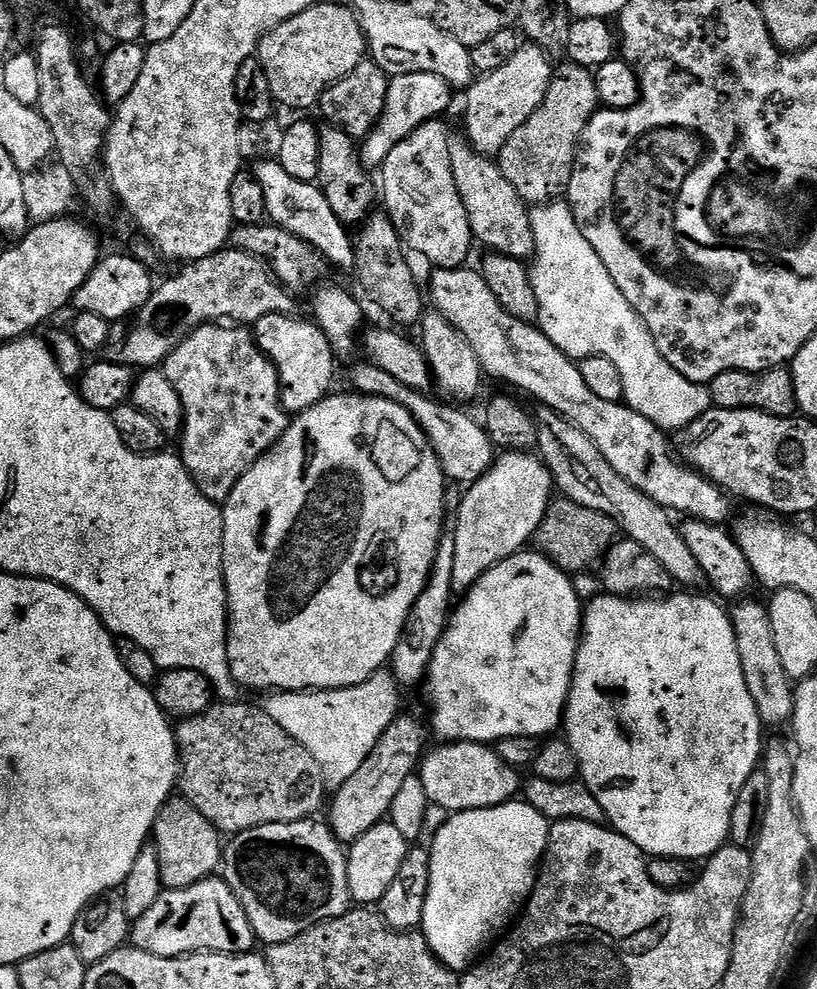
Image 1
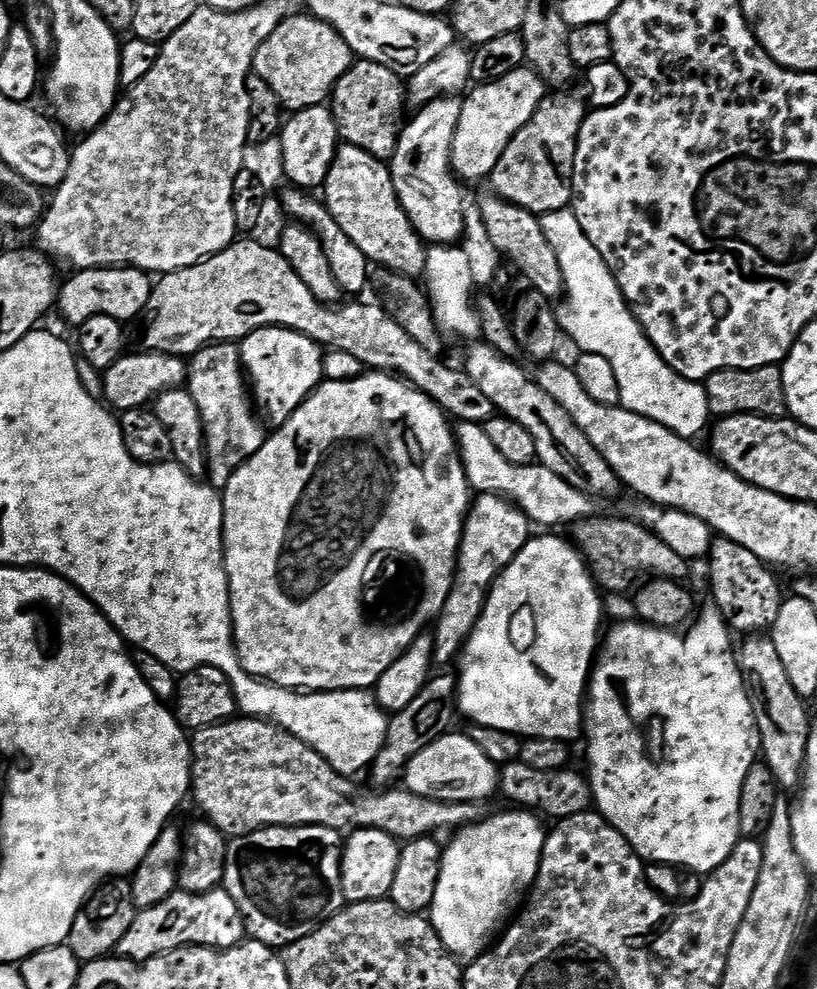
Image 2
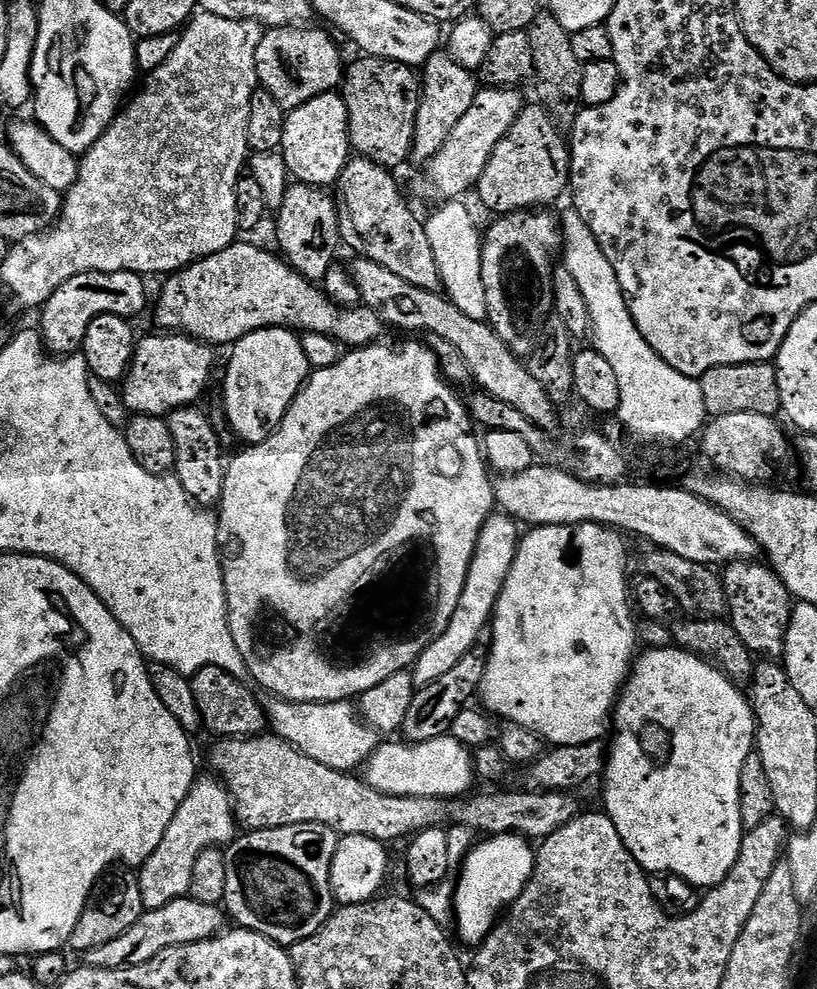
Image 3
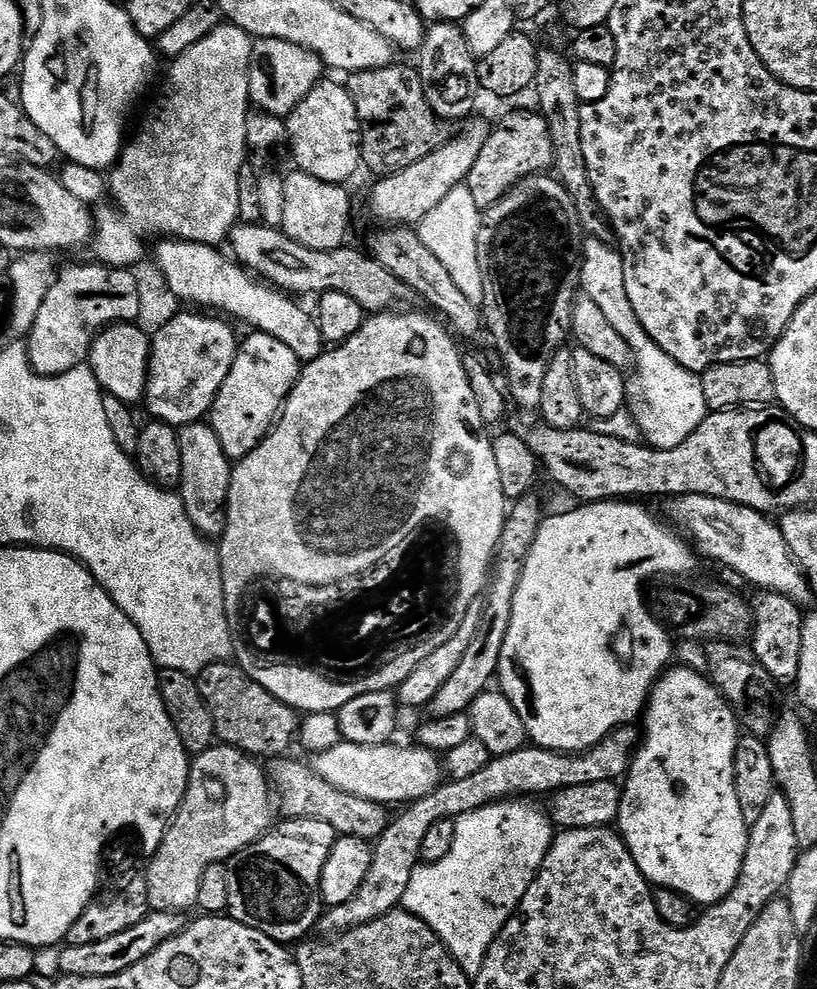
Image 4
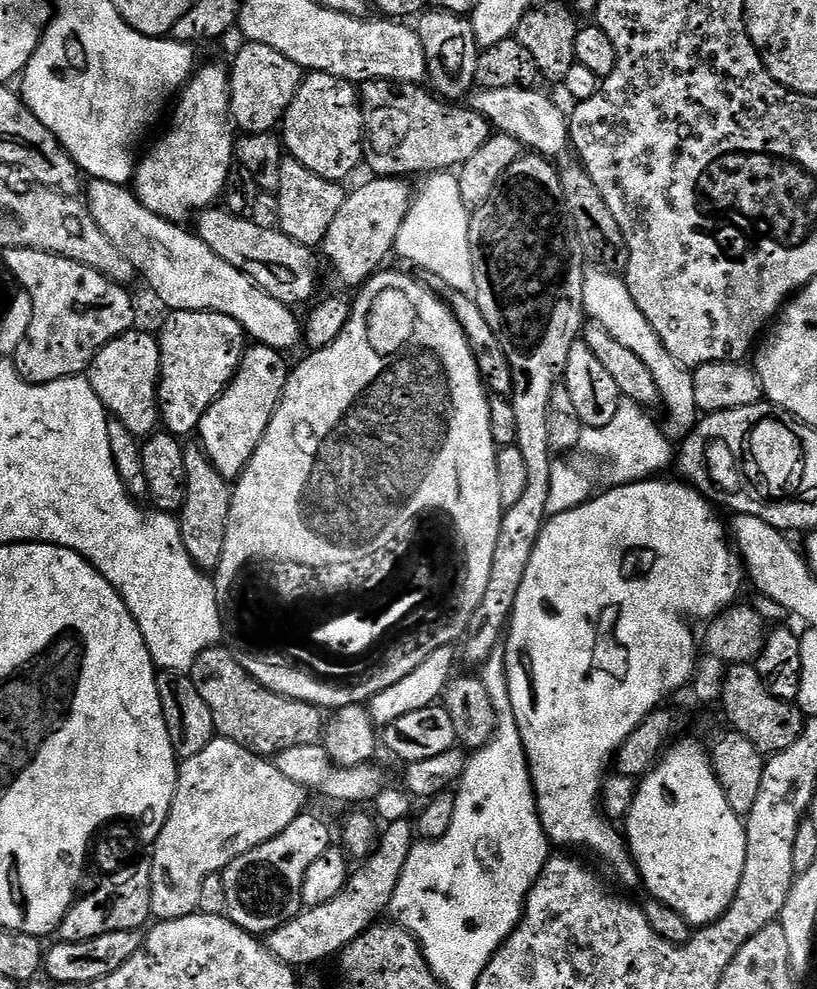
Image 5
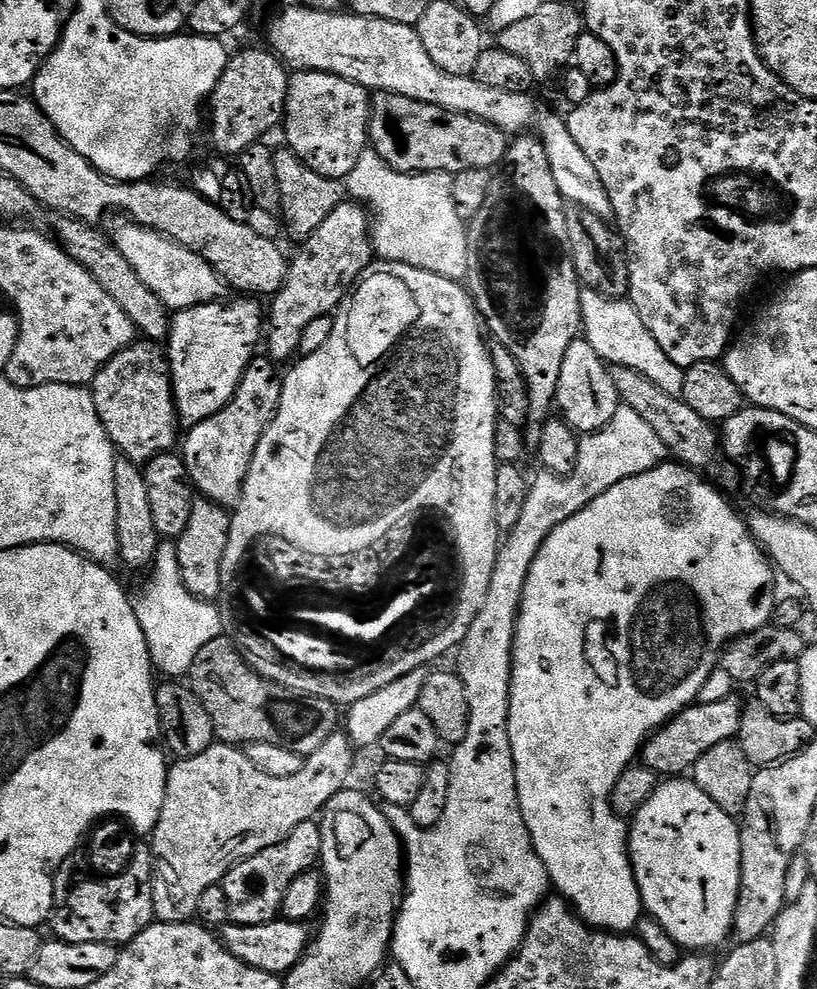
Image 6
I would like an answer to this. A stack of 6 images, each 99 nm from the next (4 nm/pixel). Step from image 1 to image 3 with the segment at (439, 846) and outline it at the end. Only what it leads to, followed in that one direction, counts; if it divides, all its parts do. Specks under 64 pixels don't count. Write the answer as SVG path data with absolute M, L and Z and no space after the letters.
M490 836L481 841L464 857L460 881L454 884L454 925L461 942L471 946L484 943L502 913L522 894L536 865L533 845L523 836Z

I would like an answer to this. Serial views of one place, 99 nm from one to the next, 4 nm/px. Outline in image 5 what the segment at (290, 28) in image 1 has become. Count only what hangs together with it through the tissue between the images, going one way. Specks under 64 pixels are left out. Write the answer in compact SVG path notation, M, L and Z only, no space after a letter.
M244 42L241 45L240 53L233 58L232 64L230 63L230 75L228 77L230 82L230 112L235 127L244 134L271 132L283 121L284 111L288 109L290 102L294 102L294 94L302 79L302 69L294 62L290 62L290 58L286 58L286 54L278 54L278 50L265 44Z

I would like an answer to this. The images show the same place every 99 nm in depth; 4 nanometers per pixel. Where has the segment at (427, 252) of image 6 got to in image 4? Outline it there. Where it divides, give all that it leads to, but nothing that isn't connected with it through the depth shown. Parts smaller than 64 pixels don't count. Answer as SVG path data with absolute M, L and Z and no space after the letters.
M463 184L446 194L446 198L423 217L416 230L426 250L430 250L430 254L434 254L434 258L446 266L450 278L454 278L454 286L458 286L458 290L462 290L462 294L466 294L466 298L478 306L483 302L482 266L478 266L477 238L481 219L481 209L471 197L468 186Z

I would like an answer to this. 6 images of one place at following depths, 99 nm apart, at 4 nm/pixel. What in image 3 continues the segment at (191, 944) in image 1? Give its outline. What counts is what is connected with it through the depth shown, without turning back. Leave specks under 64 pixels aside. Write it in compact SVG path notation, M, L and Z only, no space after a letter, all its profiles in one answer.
M191 898L175 900L161 908L145 910L138 918L138 922L134 922L134 926L126 930L126 934L118 934L114 942L106 942L106 946L98 946L94 950L83 953L82 960L89 968L106 970L138 966L142 962L150 962L154 954L162 954L162 950L170 946L209 940L225 927L224 920L226 921L225 913L217 905L203 904Z

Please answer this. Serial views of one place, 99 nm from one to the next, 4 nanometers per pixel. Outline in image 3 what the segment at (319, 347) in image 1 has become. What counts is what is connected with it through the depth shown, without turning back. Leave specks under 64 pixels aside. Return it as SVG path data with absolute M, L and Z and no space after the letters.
M263 328L262 330L254 330L250 334L246 334L241 340L237 340L235 344L231 345L228 356L228 369L224 372L224 416L228 419L228 428L241 440L241 445L251 446L260 444L275 432L276 427L280 425L285 414L288 412L288 407L292 404L292 399L300 393L304 386L305 380L310 375L310 365L308 359L304 354L304 347L301 339L292 331L286 328Z

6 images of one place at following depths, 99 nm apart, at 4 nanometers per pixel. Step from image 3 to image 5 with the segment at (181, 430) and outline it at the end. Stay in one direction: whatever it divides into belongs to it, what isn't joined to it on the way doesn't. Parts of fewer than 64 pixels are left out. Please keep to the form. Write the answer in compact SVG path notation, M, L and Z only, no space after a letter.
M189 443L184 449L186 458L186 502L178 513L182 542L186 542L186 550L192 561L202 570L214 570L224 556L226 546L226 526L232 505L233 485L218 474L214 462L205 454L199 443Z

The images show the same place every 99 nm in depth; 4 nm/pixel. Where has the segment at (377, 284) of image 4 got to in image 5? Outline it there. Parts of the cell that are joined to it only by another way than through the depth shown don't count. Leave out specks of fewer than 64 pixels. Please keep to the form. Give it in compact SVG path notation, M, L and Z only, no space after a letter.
M209 206L203 209L195 220L194 231L202 238L202 242L206 242L206 246L210 246L210 250L214 250L214 254L218 254L222 262L230 262L230 266L234 266L239 272L250 277L259 288L266 290L270 298L278 298L278 302L289 306L297 306L296 304L302 303L303 300L313 299L311 296L316 290L316 279L320 276L320 268L316 265L317 253L313 249L294 242L294 238L290 238L276 228L263 228L250 218L236 216L220 206Z

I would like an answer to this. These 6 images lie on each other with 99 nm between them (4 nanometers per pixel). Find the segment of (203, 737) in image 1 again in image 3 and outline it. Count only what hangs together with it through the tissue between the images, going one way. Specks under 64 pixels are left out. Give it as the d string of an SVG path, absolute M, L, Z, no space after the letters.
M261 734L258 736L250 736L247 738L224 738L219 741L220 744L212 752L212 768L221 784L228 789L228 794L232 800L232 811L237 825L241 829L257 832L263 828L281 828L282 826L298 826L299 824L321 824L326 826L330 831L340 836L361 836L362 838L374 838L381 840L384 845L391 845L391 840L407 841L422 830L430 830L431 828L444 828L445 826L455 826L458 828L467 828L473 834L483 834L485 837L490 836L523 836L529 842L543 842L546 838L550 838L550 834L554 834L558 830L562 830L562 826L566 826L566 822L573 820L575 816L581 815L582 807L575 800L572 792L537 792L535 790L523 790L524 792L494 792L490 796L476 796L473 800L469 798L422 798L421 796L390 796L369 787L354 774L345 774L334 770L330 766L322 766L322 762L314 762L314 758L306 758L306 754L302 754L296 748L292 748L284 740L275 734Z

